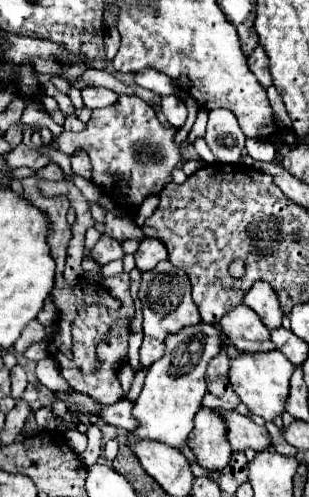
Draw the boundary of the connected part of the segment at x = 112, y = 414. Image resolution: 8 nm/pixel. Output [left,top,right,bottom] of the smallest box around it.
[99,399,135,431]

